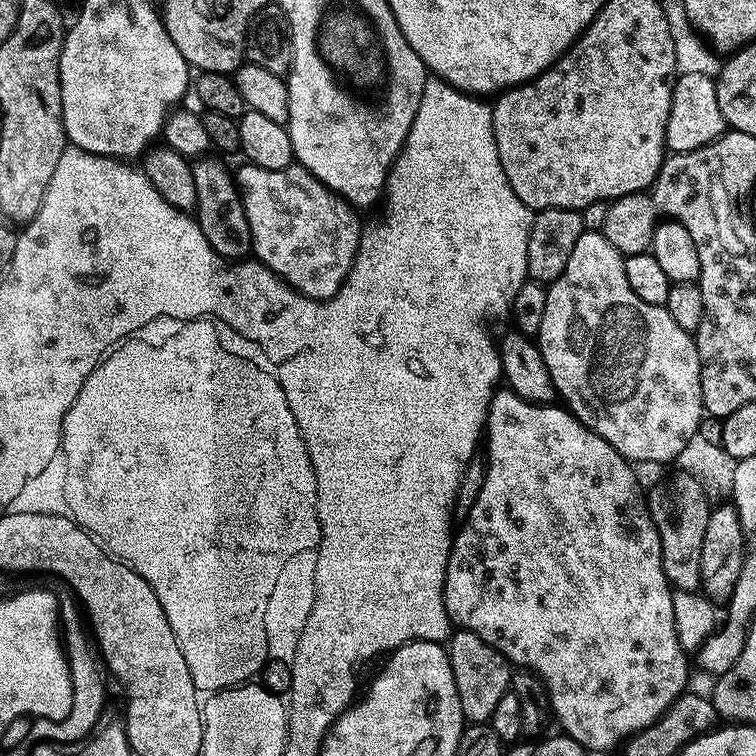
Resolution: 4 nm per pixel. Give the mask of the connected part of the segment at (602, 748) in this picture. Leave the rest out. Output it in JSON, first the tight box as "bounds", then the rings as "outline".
{"bounds":[444,387,688,753],"outline":[[[501,387],[494,395],[492,395],[492,405],[488,407],[488,423],[486,425],[486,448],[488,444],[488,452],[486,451],[486,467],[484,470],[484,481],[482,482],[482,490],[478,494],[478,498],[474,502],[474,506],[463,517],[464,525],[460,528],[460,533],[455,533],[454,539],[450,544],[448,553],[448,569],[446,570],[446,582],[444,583],[444,605],[448,611],[449,618],[452,619],[453,625],[457,629],[465,632],[473,632],[478,634],[478,638],[482,638],[482,642],[486,642],[490,646],[494,646],[494,650],[498,650],[504,655],[504,659],[509,665],[515,666],[517,669],[535,673],[538,679],[543,680],[547,693],[547,703],[550,705],[551,715],[560,723],[559,731],[563,735],[568,736],[574,742],[578,742],[589,753],[592,752],[608,752],[611,748],[619,749],[628,737],[635,732],[640,732],[646,726],[650,726],[672,705],[679,696],[684,695],[688,684],[688,660],[686,651],[679,644],[678,634],[675,633],[674,622],[674,602],[672,601],[673,587],[668,583],[664,567],[662,566],[662,546],[658,538],[658,530],[654,526],[652,517],[648,514],[648,502],[645,493],[640,492],[640,484],[636,481],[636,476],[632,473],[633,465],[625,460],[623,456],[618,454],[618,450],[614,450],[614,446],[610,446],[610,442],[606,442],[597,432],[592,432],[586,425],[580,423],[567,407],[559,406],[556,408],[555,403],[550,404],[531,404],[522,398],[518,398],[518,394],[514,394],[511,388]]]}

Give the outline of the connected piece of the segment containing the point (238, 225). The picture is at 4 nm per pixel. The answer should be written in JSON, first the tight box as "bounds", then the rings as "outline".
{"bounds":[192,158,252,262],"outline":[[[201,158],[192,164],[196,195],[194,219],[200,225],[206,242],[210,242],[210,246],[217,254],[229,262],[240,262],[247,257],[244,255],[252,252],[250,222],[246,222],[246,210],[240,201],[240,192],[236,189],[230,168],[228,172],[226,165],[212,159]]]}

